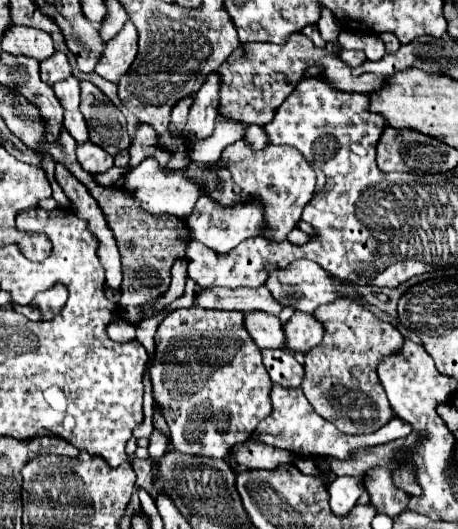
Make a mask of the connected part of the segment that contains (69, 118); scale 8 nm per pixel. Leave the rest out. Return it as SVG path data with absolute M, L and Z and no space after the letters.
M66 111L64 113L64 127L78 143L88 141L88 127L86 127L86 121L82 119L80 111Z

